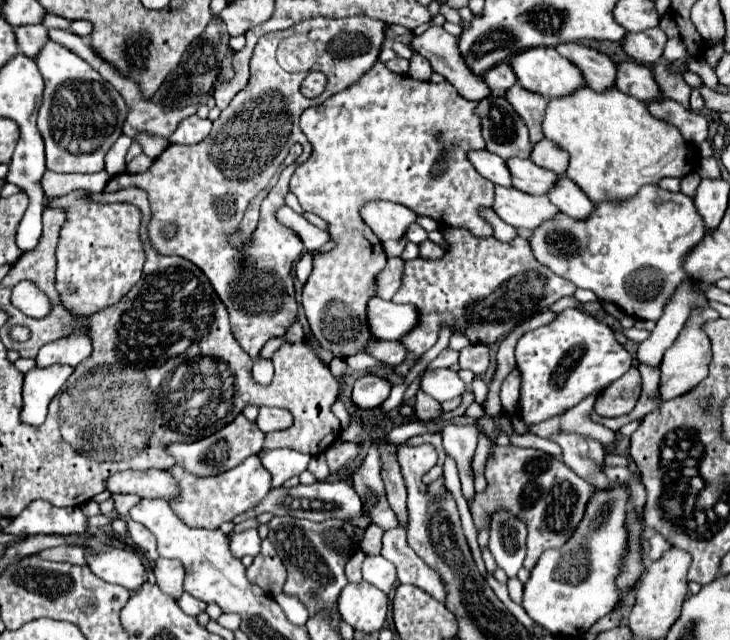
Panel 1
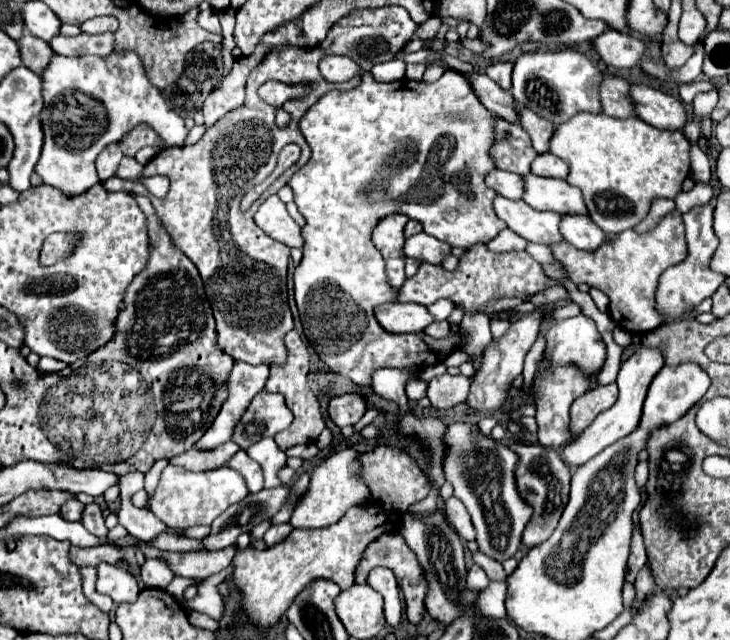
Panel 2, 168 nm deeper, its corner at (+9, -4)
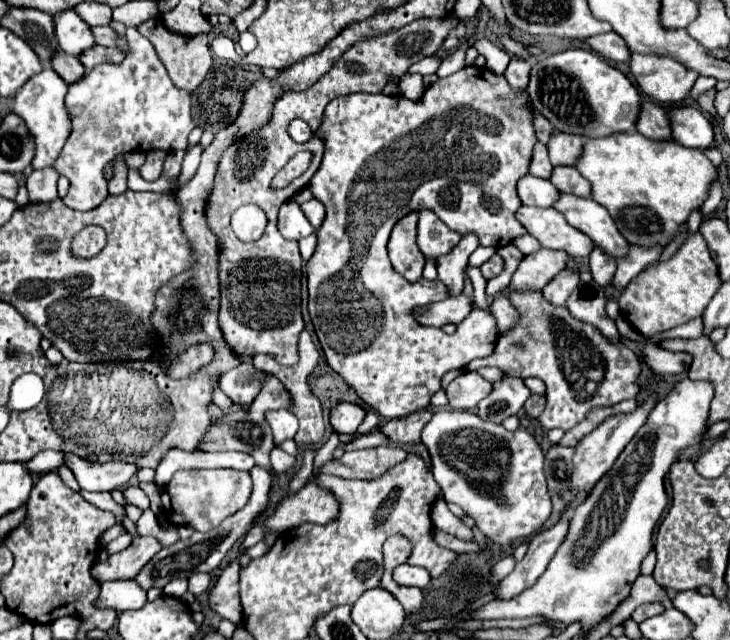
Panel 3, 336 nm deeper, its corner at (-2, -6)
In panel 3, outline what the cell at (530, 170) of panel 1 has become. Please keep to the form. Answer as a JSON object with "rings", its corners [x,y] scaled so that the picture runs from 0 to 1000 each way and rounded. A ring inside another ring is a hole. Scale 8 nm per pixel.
{"rings":[[[770,303],[759,319],[764,331],[792,359],[797,359],[825,394],[838,403],[855,403],[860,397],[863,381],[855,375],[849,359],[844,356],[838,338],[811,309],[792,309],[784,303]]]}

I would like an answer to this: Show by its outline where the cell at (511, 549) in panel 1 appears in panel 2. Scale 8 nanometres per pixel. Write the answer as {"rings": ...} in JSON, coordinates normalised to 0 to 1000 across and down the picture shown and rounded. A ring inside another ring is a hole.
{"rings":[[[618,663],[612,669],[612,691],[615,703],[610,716],[610,747],[621,756],[621,772],[640,791],[645,803],[653,828],[656,859],[681,878],[703,872],[714,850],[716,825],[730,803],[730,797],[708,772],[703,747],[708,709],[670,681],[662,681],[653,694],[648,694],[642,663]]]}

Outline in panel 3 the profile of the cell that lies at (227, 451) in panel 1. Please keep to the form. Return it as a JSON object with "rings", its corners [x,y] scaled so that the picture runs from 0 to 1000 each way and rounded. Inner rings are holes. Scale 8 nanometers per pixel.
{"rings":[[[332,566],[323,575],[301,588],[301,609],[326,631],[342,631],[359,606],[359,581],[342,566]]]}

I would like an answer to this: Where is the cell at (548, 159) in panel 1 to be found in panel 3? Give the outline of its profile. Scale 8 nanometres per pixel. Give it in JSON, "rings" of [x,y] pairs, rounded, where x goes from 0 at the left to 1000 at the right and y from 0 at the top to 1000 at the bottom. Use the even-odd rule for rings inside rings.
{"rings":[[[764,259],[764,263],[759,263],[759,272],[756,272],[753,281],[773,303],[786,303],[786,306],[795,306],[795,309],[808,306],[811,291],[789,263]]]}

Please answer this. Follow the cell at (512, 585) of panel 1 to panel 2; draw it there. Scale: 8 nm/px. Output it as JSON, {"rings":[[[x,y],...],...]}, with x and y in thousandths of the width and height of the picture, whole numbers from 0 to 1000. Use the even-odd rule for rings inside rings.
{"rings":[[[662,863],[648,866],[648,875],[651,875],[651,881],[656,881],[656,884],[659,884],[659,888],[667,894],[670,906],[675,906],[675,909],[689,909],[689,906],[695,903],[695,897],[692,897],[689,884],[686,884],[681,875],[667,872]]]}

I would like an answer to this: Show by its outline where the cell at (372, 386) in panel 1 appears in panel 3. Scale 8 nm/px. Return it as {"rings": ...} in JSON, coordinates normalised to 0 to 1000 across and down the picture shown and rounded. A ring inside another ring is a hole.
{"rings":[[[460,631],[452,641],[452,663],[463,678],[488,678],[490,663],[499,656],[499,641],[488,631]]]}

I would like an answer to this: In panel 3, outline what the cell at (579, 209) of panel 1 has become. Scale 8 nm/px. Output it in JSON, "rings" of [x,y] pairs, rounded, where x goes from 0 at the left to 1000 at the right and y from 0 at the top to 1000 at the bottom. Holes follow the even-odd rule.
{"rings":[[[819,384],[814,388],[814,394],[808,397],[808,425],[811,425],[811,434],[825,447],[825,450],[833,450],[838,434],[841,434],[841,425],[844,425],[844,406],[830,400]]]}

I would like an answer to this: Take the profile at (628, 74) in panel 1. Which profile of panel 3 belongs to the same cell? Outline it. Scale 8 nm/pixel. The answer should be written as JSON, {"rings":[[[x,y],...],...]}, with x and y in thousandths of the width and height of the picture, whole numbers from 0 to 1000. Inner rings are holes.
{"rings":[[[923,169],[918,175],[921,175],[921,209],[929,225],[956,234],[978,228],[975,194],[953,169]]]}

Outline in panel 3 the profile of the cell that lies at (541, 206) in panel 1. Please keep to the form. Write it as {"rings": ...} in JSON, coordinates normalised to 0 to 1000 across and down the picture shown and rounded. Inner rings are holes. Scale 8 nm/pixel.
{"rings":[[[712,322],[707,341],[715,347],[723,366],[737,372],[745,388],[773,391],[784,403],[800,403],[814,391],[811,375],[805,375],[805,369],[800,369],[795,359],[784,356],[759,325]]]}

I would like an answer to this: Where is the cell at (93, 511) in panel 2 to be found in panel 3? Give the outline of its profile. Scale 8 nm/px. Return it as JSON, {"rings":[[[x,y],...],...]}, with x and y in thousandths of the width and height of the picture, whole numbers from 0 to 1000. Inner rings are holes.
{"rings":[[[112,766],[110,772],[112,772],[115,781],[121,781],[123,788],[129,788],[129,791],[137,794],[137,797],[148,797],[148,800],[153,800],[153,803],[159,806],[159,813],[167,816],[170,794],[167,794],[164,788],[159,788],[159,784],[151,778],[148,769],[118,769],[118,766]]]}

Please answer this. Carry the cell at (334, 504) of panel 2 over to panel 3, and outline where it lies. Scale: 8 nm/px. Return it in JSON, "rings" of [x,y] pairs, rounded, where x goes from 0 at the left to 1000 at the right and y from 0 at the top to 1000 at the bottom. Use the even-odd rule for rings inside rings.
{"rings":[[[433,753],[419,756],[405,772],[392,772],[384,778],[378,800],[362,813],[362,819],[348,819],[332,847],[332,863],[351,847],[356,847],[367,831],[395,831],[414,816],[447,819],[463,803],[460,778],[441,766]]]}

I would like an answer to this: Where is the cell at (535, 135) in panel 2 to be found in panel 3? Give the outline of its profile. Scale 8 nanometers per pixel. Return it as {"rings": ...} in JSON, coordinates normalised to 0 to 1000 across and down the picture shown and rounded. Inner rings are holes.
{"rings":[[[762,203],[751,222],[751,238],[753,238],[756,256],[759,259],[789,259],[797,228],[800,228],[800,213],[773,209],[773,206]]]}

